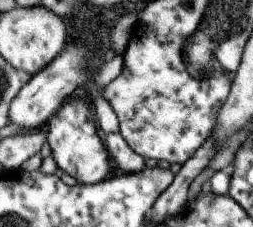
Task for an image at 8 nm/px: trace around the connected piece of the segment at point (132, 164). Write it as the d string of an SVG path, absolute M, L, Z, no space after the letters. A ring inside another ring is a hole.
M120 133L106 136L106 148L118 173L139 174L147 168L148 160L134 152Z

